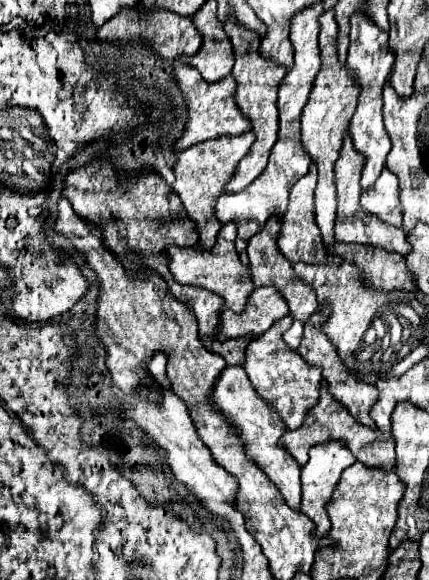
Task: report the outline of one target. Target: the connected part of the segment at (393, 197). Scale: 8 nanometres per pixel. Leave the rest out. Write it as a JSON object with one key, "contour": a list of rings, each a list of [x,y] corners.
{"contour":[[[383,168],[379,180],[369,192],[361,196],[361,208],[379,220],[399,226],[401,224],[401,208],[399,208],[399,184],[397,176]]]}

